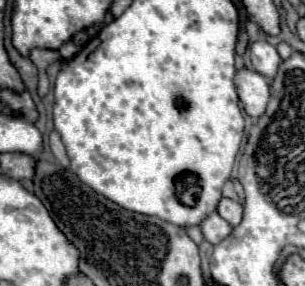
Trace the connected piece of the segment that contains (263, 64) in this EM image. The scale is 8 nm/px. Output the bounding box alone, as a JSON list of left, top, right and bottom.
[250,39,282,79]

